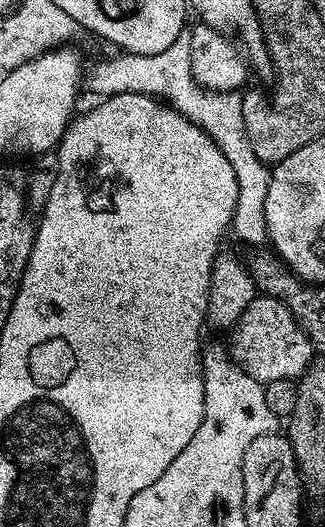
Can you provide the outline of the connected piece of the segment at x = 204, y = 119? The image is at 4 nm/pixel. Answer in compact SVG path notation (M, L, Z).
M182 35L174 39L174 43L166 47L166 51L158 51L154 55L120 51L117 52L117 57L112 57L109 61L100 61L97 65L89 64L82 78L83 88L87 92L89 89L90 92L97 93L97 98L100 99L116 97L119 93L141 93L157 98L208 134L208 138L220 148L222 155L230 159L230 167L234 167L234 179L238 179L238 199L232 216L231 232L236 232L248 244L256 245L252 247L263 246L266 241L264 208L270 176L269 166L260 161L258 155L254 155L254 147L250 147L250 139L246 135L242 119L241 94L204 89L195 81L191 73L190 41L188 35Z

